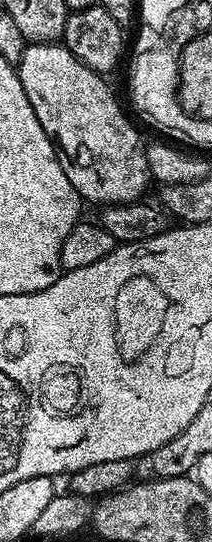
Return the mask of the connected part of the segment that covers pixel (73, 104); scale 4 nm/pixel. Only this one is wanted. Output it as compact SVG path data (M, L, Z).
M59 42L30 43L17 69L21 88L25 88L25 96L29 96L29 104L33 104L33 112L37 112L41 128L45 128L49 140L55 145L61 168L65 168L65 176L69 176L69 184L73 184L80 199L84 203L99 202L100 207L140 201L146 195L143 193L149 183L145 142L139 139L138 128L127 119L114 92L107 87L108 79L85 68L85 64L81 64L81 60L77 60L77 56L73 56L73 52Z

